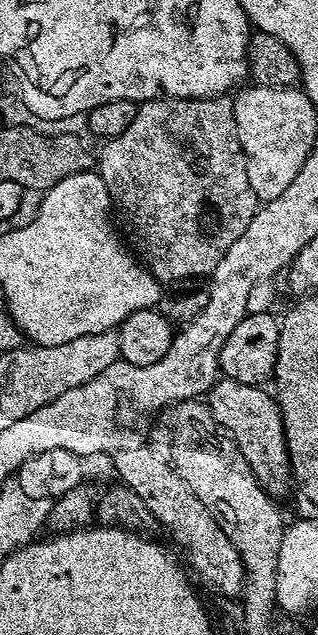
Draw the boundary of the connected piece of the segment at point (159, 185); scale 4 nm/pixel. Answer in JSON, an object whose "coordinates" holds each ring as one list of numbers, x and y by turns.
{"coordinates":[[228,98,216,99,149,99,140,104,131,120,131,125,119,137,106,139,100,144,101,155,96,156,95,170,100,175,103,185,107,185,107,193,112,210,119,220,120,230,131,248,132,254,136,255,145,268,154,275,158,283,162,285,176,285,185,282,186,279,200,280,209,277,219,261,223,259,225,251,243,236,243,231,250,225,255,217,259,200,256,193,251,189,251,181,247,181,247,161,245,154,241,152,241,142,237,136,237,126,233,116,233,104]]}

